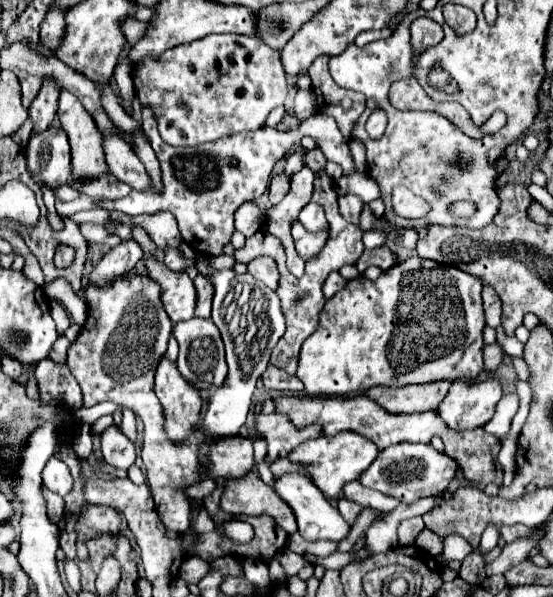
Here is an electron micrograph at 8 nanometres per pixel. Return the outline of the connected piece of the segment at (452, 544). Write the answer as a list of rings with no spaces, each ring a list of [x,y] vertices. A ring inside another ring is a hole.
[[[453,534],[449,538],[445,538],[445,548],[443,548],[443,558],[445,560],[463,560],[467,554],[471,554],[473,548],[469,546],[469,542],[465,542],[465,538],[461,538],[459,534]]]

